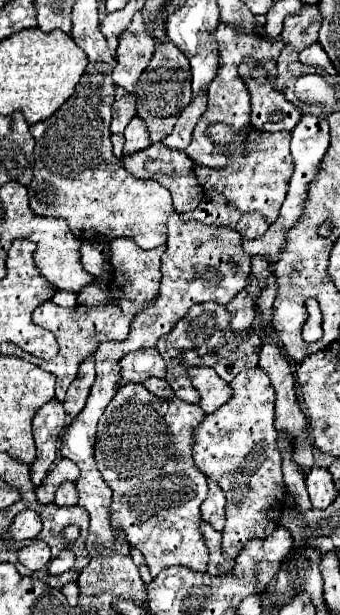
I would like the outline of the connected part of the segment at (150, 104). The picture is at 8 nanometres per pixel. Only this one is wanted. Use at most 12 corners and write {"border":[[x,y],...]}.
{"border":[[157,46],[137,82],[137,116],[151,142],[191,102],[189,60]]}

